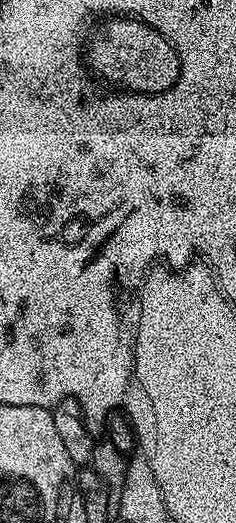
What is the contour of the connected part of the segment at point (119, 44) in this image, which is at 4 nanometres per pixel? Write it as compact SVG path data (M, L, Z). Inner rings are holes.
M135 17L105 18L87 40L86 66L97 80L105 79L109 88L141 95L160 95L180 76L180 62L170 41Z

